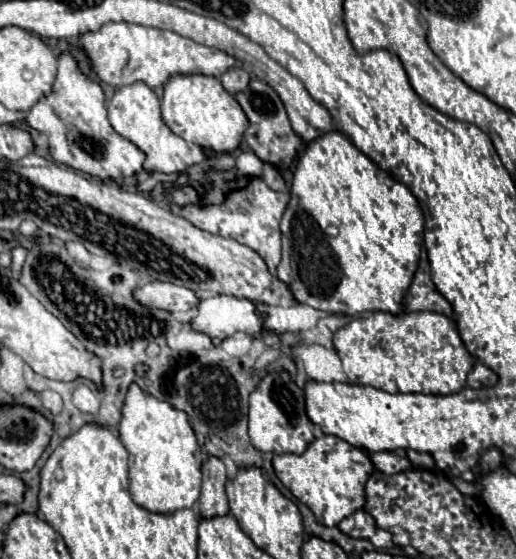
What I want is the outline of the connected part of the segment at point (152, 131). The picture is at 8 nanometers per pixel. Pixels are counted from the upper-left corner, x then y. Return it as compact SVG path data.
M136 81L132 85L122 85L114 91L114 95L108 101L108 119L116 133L120 133L122 137L126 137L146 153L144 161L146 171L160 171L160 173L184 171L186 167L206 159L204 151L198 145L184 141L166 127L160 115L160 101L156 93L142 81Z

